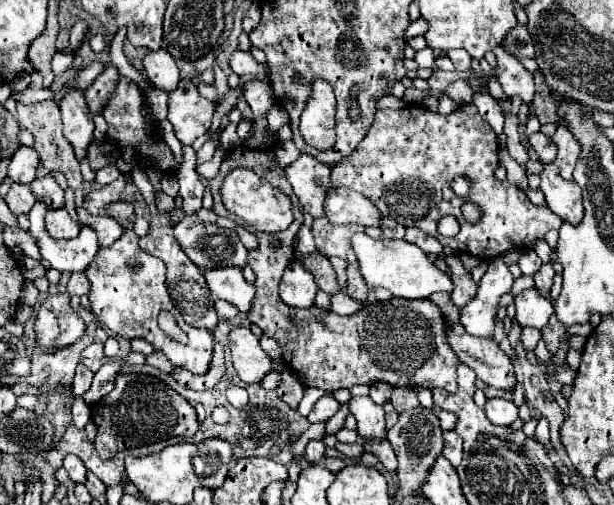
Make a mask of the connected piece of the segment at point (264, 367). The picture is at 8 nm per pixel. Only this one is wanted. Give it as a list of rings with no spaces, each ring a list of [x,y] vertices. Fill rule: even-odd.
[[[234,326],[230,336],[232,364],[238,372],[238,378],[244,384],[258,384],[268,372],[284,372],[284,360],[272,360],[258,344],[258,338],[246,326]]]

